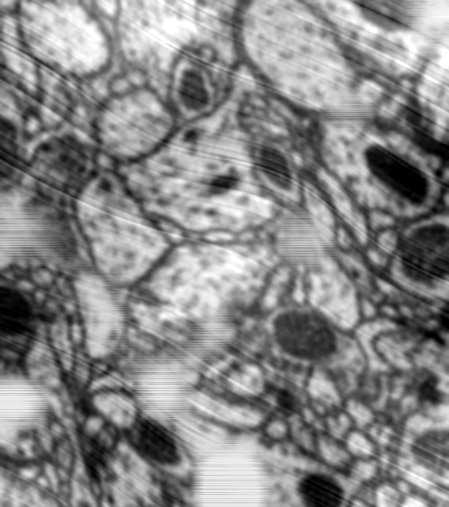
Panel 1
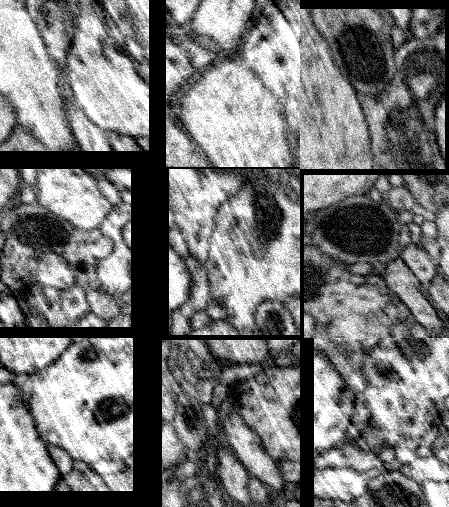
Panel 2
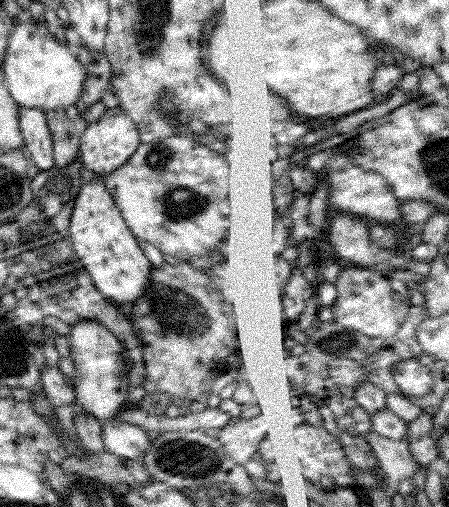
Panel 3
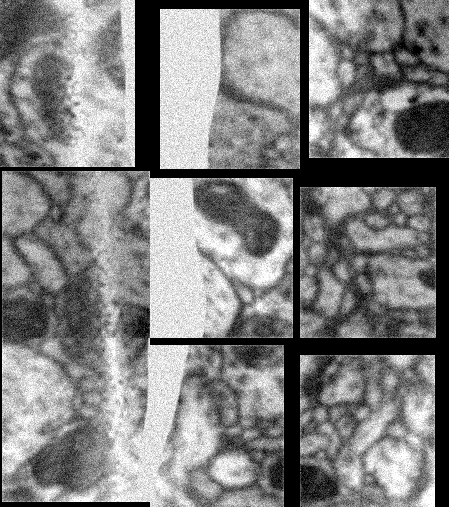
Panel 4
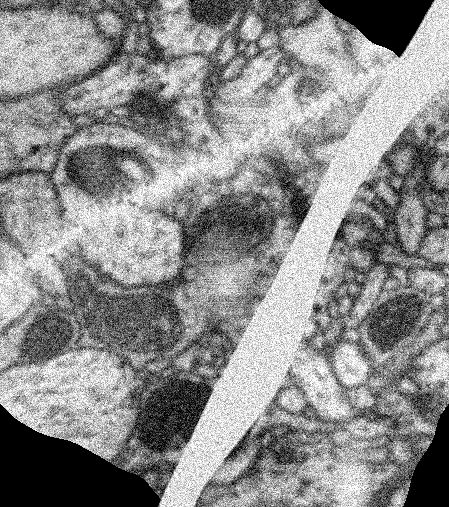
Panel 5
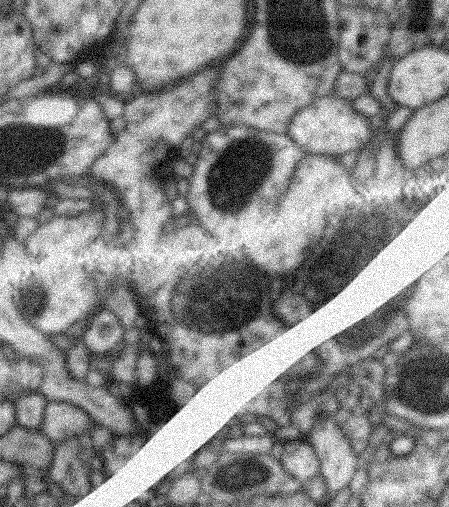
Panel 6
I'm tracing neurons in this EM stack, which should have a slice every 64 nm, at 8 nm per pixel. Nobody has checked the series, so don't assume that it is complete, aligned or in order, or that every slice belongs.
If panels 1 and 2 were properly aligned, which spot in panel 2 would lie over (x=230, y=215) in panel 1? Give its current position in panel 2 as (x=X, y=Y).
(x=112, y=445)

